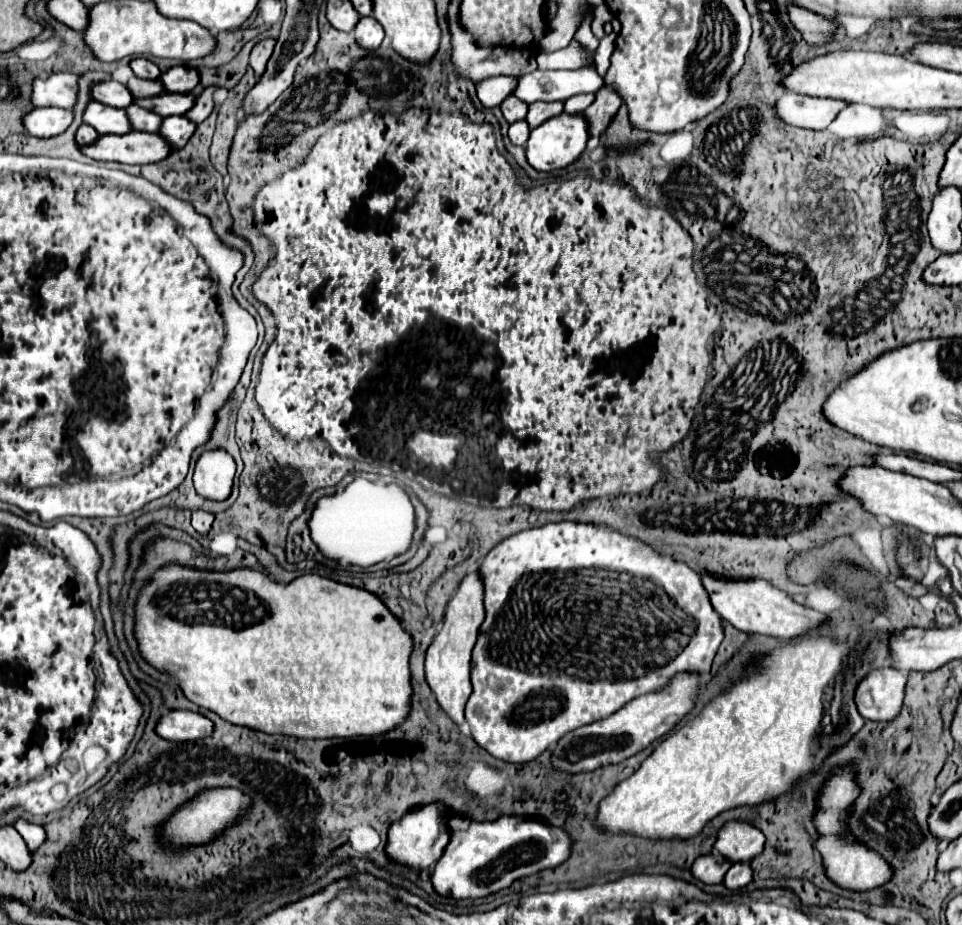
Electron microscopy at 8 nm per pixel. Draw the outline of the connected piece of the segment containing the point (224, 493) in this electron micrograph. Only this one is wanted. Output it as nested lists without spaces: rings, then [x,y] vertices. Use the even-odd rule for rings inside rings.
[[[224,450],[204,452],[194,470],[194,488],[202,498],[224,502],[232,492],[236,462]]]

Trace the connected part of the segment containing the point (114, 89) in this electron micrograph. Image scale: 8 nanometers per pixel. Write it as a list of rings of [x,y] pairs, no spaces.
[[[108,80],[108,82],[94,82],[90,86],[90,96],[96,102],[102,102],[106,106],[114,106],[114,108],[126,108],[132,104],[134,96],[130,94],[130,90],[116,82],[116,80]]]

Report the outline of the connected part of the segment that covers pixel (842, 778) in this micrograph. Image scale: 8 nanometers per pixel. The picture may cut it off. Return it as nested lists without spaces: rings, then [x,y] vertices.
[[[854,762],[832,768],[820,790],[820,796],[816,802],[818,810],[812,818],[812,822],[814,822],[816,834],[818,834],[814,848],[822,856],[826,876],[840,888],[866,892],[866,890],[874,890],[878,886],[888,884],[888,880],[894,876],[894,870],[880,854],[876,854],[876,850],[858,842],[856,836],[848,830],[846,820],[848,820],[848,814],[850,814],[856,798],[860,796],[860,792],[862,792],[862,788],[858,784],[858,768]]]

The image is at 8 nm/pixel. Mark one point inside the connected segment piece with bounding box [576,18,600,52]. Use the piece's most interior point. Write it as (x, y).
(584, 35)

